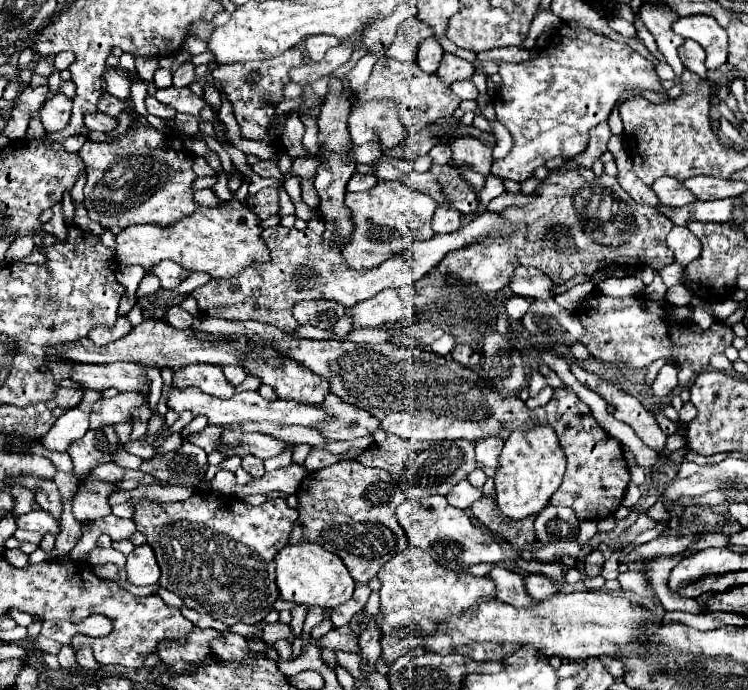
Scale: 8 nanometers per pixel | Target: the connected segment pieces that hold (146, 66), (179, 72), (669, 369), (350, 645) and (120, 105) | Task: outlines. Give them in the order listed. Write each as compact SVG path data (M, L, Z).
M138 57L135 59L135 70L137 70L137 76L145 82L153 82L153 74L155 70L159 68L159 63L156 58L144 58Z
M185 62L173 72L173 86L183 88L189 86L191 82L195 82L195 66L191 62Z
M665 364L659 370L659 374L657 374L657 378L655 378L655 382L653 382L651 388L653 388L655 396L665 398L665 396L669 396L675 390L675 386L677 386L677 366Z
M335 628L329 634L325 634L321 640L321 646L329 650L343 650L343 652L357 652L357 634L349 628Z
M103 92L101 98L99 98L97 110L103 112L103 114L107 114L107 116L111 116L111 118L117 118L121 112L129 112L133 122L139 120L137 114L135 114L135 104L133 104L133 98L131 98L131 96L129 96L127 100L121 100L121 98L117 98L117 96L111 96L109 92L107 92L107 94Z

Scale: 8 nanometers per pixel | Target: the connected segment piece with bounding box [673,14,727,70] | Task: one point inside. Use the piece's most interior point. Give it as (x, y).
(702, 28)

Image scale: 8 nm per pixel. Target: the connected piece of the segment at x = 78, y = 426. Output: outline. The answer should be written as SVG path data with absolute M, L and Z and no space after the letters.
M85 390L81 406L65 412L55 422L55 426L45 434L43 446L49 450L67 452L69 442L73 442L75 438L83 438L89 430L89 402L93 402L93 398L101 398L101 392Z

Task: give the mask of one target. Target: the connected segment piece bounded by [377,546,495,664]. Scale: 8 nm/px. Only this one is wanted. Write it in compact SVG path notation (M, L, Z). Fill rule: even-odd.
M409 546L395 558L391 558L381 570L379 570L379 580L381 580L381 612L383 612L383 624L381 624L381 646L383 646L383 658L391 664L399 656L409 654L411 648L415 648L429 630L433 630L433 622L447 618L447 616L457 616L465 610L473 610L477 606L479 598L493 598L495 596L495 584L487 576L475 578L469 574L455 574L449 572L421 548ZM409 620L415 620L421 626L421 634L413 634L407 638L395 638L393 630L405 626Z

